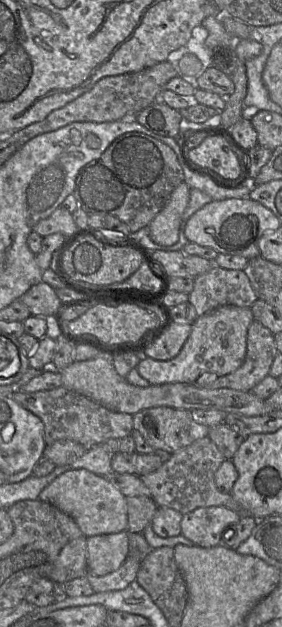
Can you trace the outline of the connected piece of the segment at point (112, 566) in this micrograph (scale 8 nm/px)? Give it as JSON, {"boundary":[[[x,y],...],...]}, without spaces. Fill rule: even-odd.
{"boundary":[[[127,531],[86,538],[88,573],[104,576],[116,571],[129,553]]]}

